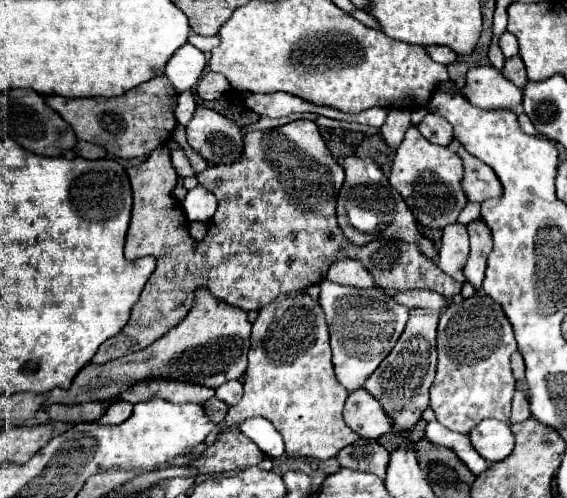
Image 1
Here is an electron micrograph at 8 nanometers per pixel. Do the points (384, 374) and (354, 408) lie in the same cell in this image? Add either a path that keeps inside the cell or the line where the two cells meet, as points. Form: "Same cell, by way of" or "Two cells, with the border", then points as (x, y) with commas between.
Two cells, with the border (364, 388), (367, 389), (369, 393), (372, 393), (381, 402), (383, 409), (392, 417), (394, 423), (394, 430)

